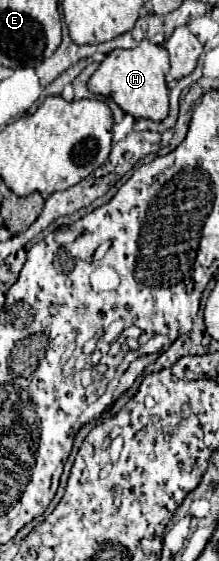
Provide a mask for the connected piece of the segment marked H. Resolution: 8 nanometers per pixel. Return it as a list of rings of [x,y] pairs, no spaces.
[[[142,40],[132,50],[112,50],[98,70],[88,80],[88,90],[112,98],[126,114],[138,118],[148,118],[162,122],[168,116],[168,88],[164,82],[166,72],[170,70],[168,52],[164,46],[156,46],[148,40]]]

